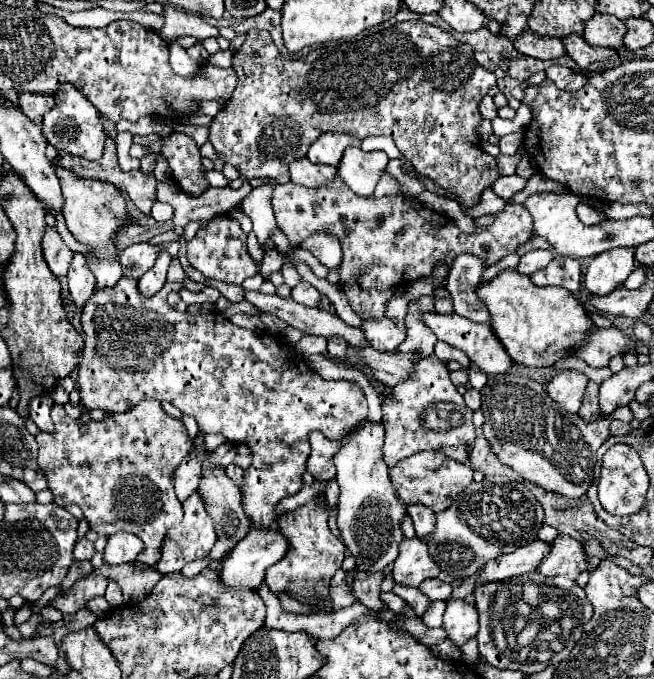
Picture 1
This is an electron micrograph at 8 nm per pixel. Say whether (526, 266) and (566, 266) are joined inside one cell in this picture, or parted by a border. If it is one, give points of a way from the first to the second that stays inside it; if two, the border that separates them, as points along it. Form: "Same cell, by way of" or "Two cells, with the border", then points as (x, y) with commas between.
Two cells, with the border (530, 276), (532, 273), (547, 267), (548, 263), (556, 255)

